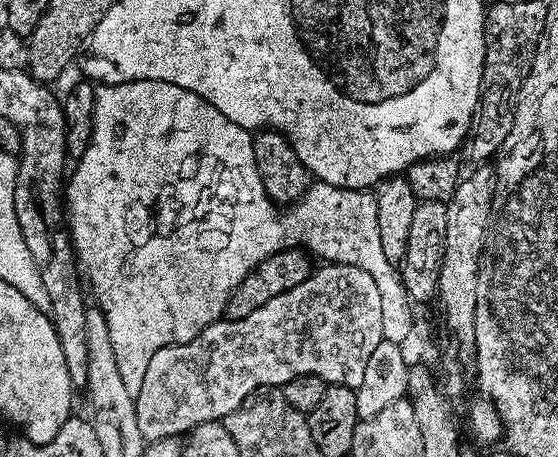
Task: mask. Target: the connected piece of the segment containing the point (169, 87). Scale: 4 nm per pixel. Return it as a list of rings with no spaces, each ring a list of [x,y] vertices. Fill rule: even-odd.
[[[123,82],[123,83],[122,83],[122,84],[118,84],[118,85],[117,85],[117,86],[105,86],[105,85],[101,85],[101,86],[100,86],[100,87],[99,87],[99,89],[97,89],[97,91],[96,91],[96,99],[95,99],[95,100],[94,100],[94,132],[93,132],[93,133],[92,133],[92,139],[91,139],[91,140],[90,140],[90,144],[89,144],[89,145],[88,145],[88,147],[87,147],[87,148],[86,148],[86,152],[85,152],[85,153],[84,153],[84,155],[83,155],[83,156],[81,156],[81,157],[80,157],[80,159],[79,159],[79,160],[78,160],[78,161],[77,161],[77,162],[76,162],[76,163],[75,163],[75,166],[76,166],[76,171],[74,171],[74,172],[73,172],[73,174],[72,174],[72,171],[71,171],[71,174],[70,174],[70,177],[69,177],[69,178],[68,178],[68,179],[67,179],[67,182],[66,182],[66,190],[67,190],[67,193],[68,193],[68,190],[69,190],[69,192],[70,192],[70,193],[72,193],[72,206],[71,206],[71,202],[70,202],[70,241],[71,241],[71,243],[72,243],[72,245],[73,245],[73,247],[76,247],[76,248],[78,248],[78,251],[77,251],[77,252],[76,252],[76,253],[75,253],[75,255],[76,255],[76,261],[77,261],[77,263],[78,263],[78,266],[79,266],[79,269],[80,269],[80,270],[81,270],[81,271],[83,271],[83,272],[82,272],[82,274],[83,274],[83,277],[84,277],[84,278],[85,278],[85,279],[86,279],[86,282],[87,282],[87,285],[88,285],[88,286],[89,286],[89,287],[90,287],[90,290],[91,290],[91,286],[90,286],[90,285],[92,285],[92,290],[93,290],[93,292],[94,292],[94,293],[96,293],[96,298],[97,298],[97,300],[98,300],[98,301],[100,301],[100,302],[97,302],[97,303],[98,303],[98,309],[99,309],[99,310],[100,310],[100,311],[102,311],[102,312],[103,312],[103,313],[104,313],[104,315],[105,315],[105,316],[106,316],[106,324],[107,324],[107,325],[108,325],[108,328],[109,328],[109,332],[110,332],[110,344],[112,344],[112,345],[113,345],[113,348],[114,348],[114,360],[116,360],[116,361],[117,361],[117,362],[118,362],[118,373],[119,373],[119,375],[121,375],[121,376],[122,376],[122,381],[123,381],[123,383],[125,383],[125,384],[126,384],[126,392],[130,392],[130,393],[131,393],[131,394],[133,394],[133,395],[134,395],[134,396],[135,396],[135,395],[136,395],[136,393],[137,393],[137,392],[138,392],[138,388],[142,388],[142,380],[143,380],[143,379],[144,379],[144,378],[145,378],[145,376],[146,376],[146,368],[147,368],[147,367],[148,367],[148,366],[149,366],[149,364],[150,364],[150,360],[151,360],[151,358],[153,358],[153,357],[154,357],[154,352],[158,352],[158,348],[162,348],[162,347],[163,347],[163,346],[172,346],[172,345],[174,345],[174,343],[175,343],[175,342],[189,342],[189,341],[190,341],[190,340],[194,340],[194,336],[198,336],[198,332],[202,332],[202,331],[203,331],[203,330],[205,330],[205,328],[206,328],[206,327],[208,327],[208,325],[210,325],[210,323],[211,323],[211,322],[219,322],[219,321],[221,321],[221,318],[222,318],[222,315],[223,315],[223,312],[224,312],[224,309],[225,309],[225,308],[226,308],[226,304],[227,304],[227,303],[228,303],[228,301],[229,301],[229,300],[230,300],[230,296],[231,296],[231,295],[232,295],[232,293],[233,293],[233,292],[234,292],[234,288],[238,288],[238,284],[242,284],[242,280],[243,280],[243,279],[244,279],[244,278],[245,278],[245,277],[246,277],[246,275],[248,275],[248,273],[250,273],[250,272],[251,272],[251,271],[252,271],[252,269],[253,269],[253,268],[255,268],[255,266],[256,266],[256,265],[257,265],[257,264],[258,264],[258,263],[260,263],[260,262],[261,262],[261,261],[262,261],[262,260],[266,260],[266,259],[267,259],[267,258],[268,258],[268,257],[270,257],[270,256],[271,256],[271,255],[272,255],[272,254],[273,254],[273,253],[274,253],[274,252],[278,252],[278,251],[279,251],[279,250],[294,250],[294,249],[297,249],[297,248],[300,248],[300,247],[304,247],[304,248],[307,248],[307,249],[308,249],[308,250],[309,250],[309,251],[311,251],[311,253],[312,253],[312,254],[313,254],[313,255],[315,255],[315,257],[316,257],[316,258],[317,258],[317,259],[319,259],[319,258],[318,258],[318,257],[320,257],[320,260],[323,260],[323,261],[324,261],[324,262],[325,262],[325,263],[328,263],[328,264],[339,264],[339,265],[341,265],[341,266],[348,266],[348,258],[356,258],[356,266],[357,266],[357,267],[358,267],[358,268],[362,268],[362,269],[363,269],[363,270],[365,270],[365,269],[366,269],[366,268],[367,268],[367,267],[368,267],[368,266],[372,266],[372,271],[371,271],[371,272],[370,272],[370,276],[375,276],[375,275],[376,275],[376,274],[380,274],[380,282],[388,282],[388,274],[389,274],[389,273],[390,273],[390,272],[391,272],[391,270],[393,270],[393,269],[394,269],[394,266],[380,266],[380,253],[381,253],[381,252],[382,252],[382,240],[378,240],[378,204],[377,204],[377,203],[376,203],[376,196],[375,196],[375,193],[372,193],[372,192],[365,192],[365,191],[364,191],[364,190],[347,190],[347,189],[346,189],[346,188],[342,188],[342,187],[341,187],[341,186],[331,186],[331,185],[330,185],[330,184],[326,184],[326,183],[325,183],[325,182],[322,182],[322,181],[319,181],[319,180],[316,180],[316,181],[313,181],[313,182],[312,182],[312,183],[311,183],[311,185],[309,185],[309,188],[308,188],[308,190],[307,190],[307,191],[305,191],[305,193],[304,193],[304,194],[303,194],[303,195],[301,195],[301,197],[300,197],[300,198],[298,198],[298,199],[296,199],[296,201],[295,201],[295,202],[293,202],[293,203],[291,203],[291,204],[288,204],[288,205],[285,205],[285,206],[284,206],[284,207],[283,207],[283,209],[281,209],[281,207],[280,207],[280,206],[279,206],[279,205],[277,205],[277,203],[275,203],[275,202],[273,202],[273,201],[272,201],[272,197],[271,197],[271,196],[269,196],[269,195],[268,195],[268,193],[267,193],[267,192],[266,192],[266,188],[265,188],[265,187],[264,187],[264,185],[263,185],[263,184],[262,184],[262,176],[261,176],[261,175],[260,175],[260,173],[259,173],[259,172],[258,172],[258,168],[257,168],[257,167],[256,167],[256,161],[255,161],[255,160],[254,160],[254,148],[253,148],[253,147],[252,147],[252,134],[251,134],[251,133],[249,133],[249,131],[246,131],[246,130],[243,130],[243,128],[242,128],[242,127],[240,127],[240,126],[239,126],[239,125],[238,125],[238,124],[234,124],[234,123],[233,123],[233,122],[231,122],[231,121],[230,121],[230,120],[226,120],[226,116],[222,116],[222,112],[218,112],[218,108],[214,108],[214,107],[213,107],[213,106],[212,106],[212,105],[210,105],[210,103],[208,103],[208,102],[207,102],[207,101],[206,101],[206,100],[202,100],[202,99],[201,99],[201,98],[200,98],[200,97],[198,97],[198,96],[197,96],[197,94],[195,94],[195,93],[194,93],[194,92],[190,92],[190,91],[189,91],[189,90],[187,90],[187,89],[186,89],[186,88],[178,88],[178,87],[177,87],[177,86],[175,86],[175,85],[174,85],[174,84],[165,84],[165,83],[164,83],[164,82]]]

